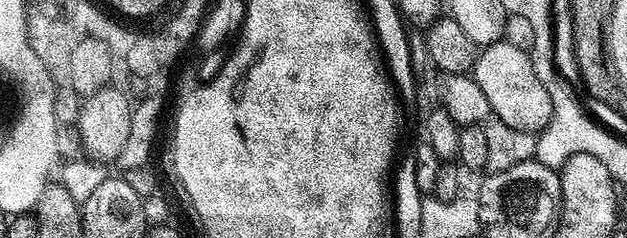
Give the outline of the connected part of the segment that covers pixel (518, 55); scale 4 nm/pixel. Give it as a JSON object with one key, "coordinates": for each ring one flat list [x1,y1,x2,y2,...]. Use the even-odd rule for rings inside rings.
{"coordinates":[[506,41,495,42,493,46,485,46,477,53,476,65,470,74,486,95,492,114,502,120,502,124,510,124,510,128,522,128,531,134,546,128,552,115,552,105,550,96,546,96,546,88,542,88,542,84,538,84,538,76,534,76,529,51,514,48,514,44]]}

